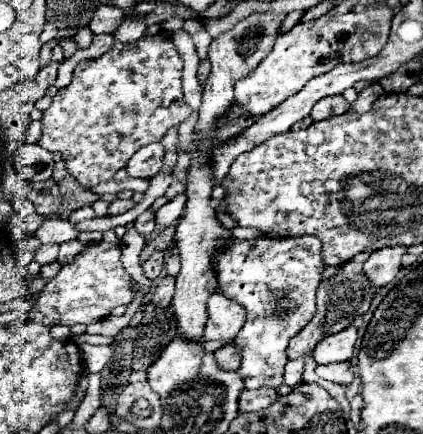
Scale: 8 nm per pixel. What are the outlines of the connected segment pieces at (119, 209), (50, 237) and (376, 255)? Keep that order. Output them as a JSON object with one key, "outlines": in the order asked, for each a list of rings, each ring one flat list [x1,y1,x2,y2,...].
{"outlines":[[[114,200,114,202,110,202,108,214,110,214,110,216,124,214,124,212,126,212,126,210,130,210,132,206,134,206,134,200]],[[48,218,36,230,36,236,42,244,46,244,46,242,62,244,66,240,78,238,78,234,80,234,78,228,70,220,62,220,62,218]],[[390,246,372,252,370,258,364,262,364,276,368,276,368,280,376,288,392,282,400,270,400,260,404,254,406,246]]]}

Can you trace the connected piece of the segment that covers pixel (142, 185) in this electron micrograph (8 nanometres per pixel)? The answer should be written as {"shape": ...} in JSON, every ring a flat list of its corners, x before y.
{"shape":[[127,177,124,179,124,184,126,184,126,190,144,193,148,189,149,179]]}

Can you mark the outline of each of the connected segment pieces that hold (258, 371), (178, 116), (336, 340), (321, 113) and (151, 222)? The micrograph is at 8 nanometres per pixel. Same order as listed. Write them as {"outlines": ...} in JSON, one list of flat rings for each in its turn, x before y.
{"outlines":[[[316,236,230,238,224,248,212,254,212,268,218,282,216,292,230,296,246,310,246,322,234,340,242,354,242,364,236,372,244,380,244,388,278,388,288,362,286,346,316,312,314,296,320,274,326,268,320,256,320,240]],[[168,32,142,36,130,44,116,44,98,58,82,60,74,68,72,82,62,88,50,108,42,116,42,136,38,144,48,152,60,152,66,170,84,186,96,186,112,180,114,174,128,164,132,154,150,142,158,142,170,126,178,126,190,116,192,108,182,96,182,58]],[[348,326,340,330,338,334,326,336,324,340,318,342,314,348,312,356,318,364,330,364,330,362,340,362,340,360,350,360,356,344,356,328]],[[342,94,340,96,330,96,330,98,324,98,324,100,318,100,314,104,310,116,312,116,312,120,322,120,322,118,328,118,328,116,344,114,346,108,348,108,348,102]],[[146,210,144,214,140,214,138,220,134,222,134,230,140,236,144,236,144,238,150,238,150,234,152,234,154,228,156,228,156,220,154,220,154,212,150,212,150,210]]]}

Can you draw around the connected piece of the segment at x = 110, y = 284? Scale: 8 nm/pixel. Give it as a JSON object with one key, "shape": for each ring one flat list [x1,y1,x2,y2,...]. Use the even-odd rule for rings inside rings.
{"shape":[[98,242,84,246,74,262,62,264,60,272,52,280,46,280,32,310,28,312,28,322,46,326,92,324,108,316,120,304,130,304,130,276,122,266,120,248,108,242]]}

